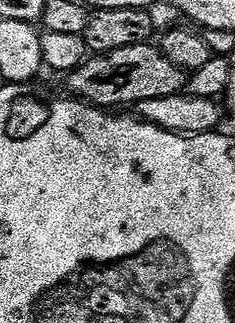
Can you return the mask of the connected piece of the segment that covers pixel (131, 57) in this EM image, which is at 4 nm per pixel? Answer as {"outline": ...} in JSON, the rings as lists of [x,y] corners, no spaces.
{"outline":[[[151,42],[126,45],[126,49],[114,49],[103,53],[93,54],[84,60],[80,67],[67,72],[69,92],[83,97],[87,102],[105,109],[128,109],[128,106],[139,105],[142,101],[150,101],[153,97],[170,97],[181,94],[187,88],[188,75],[183,68],[174,65],[166,53],[160,51],[159,46]]]}

